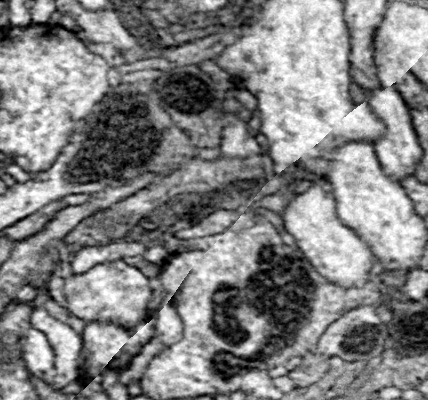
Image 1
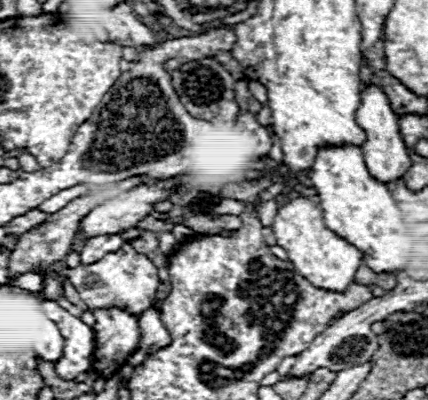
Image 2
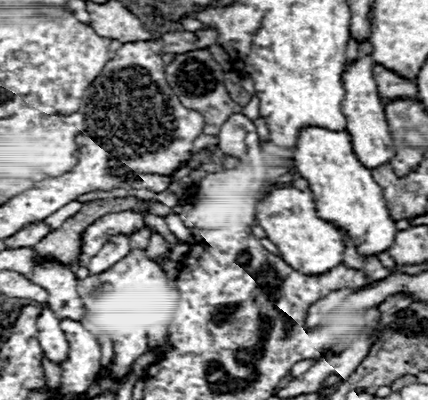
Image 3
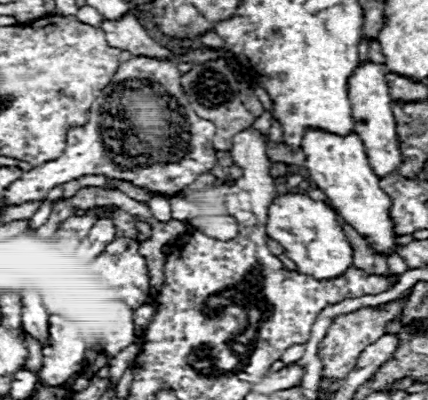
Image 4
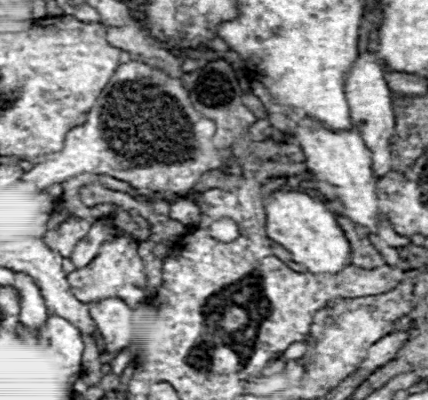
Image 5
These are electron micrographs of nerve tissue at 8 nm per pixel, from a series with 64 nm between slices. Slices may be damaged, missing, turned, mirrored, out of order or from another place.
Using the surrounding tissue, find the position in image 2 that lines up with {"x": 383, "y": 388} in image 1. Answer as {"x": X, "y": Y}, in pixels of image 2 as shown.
{"x": 372, "y": 398}

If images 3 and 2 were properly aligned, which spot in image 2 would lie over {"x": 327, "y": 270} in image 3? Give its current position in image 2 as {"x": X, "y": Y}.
{"x": 339, "y": 280}

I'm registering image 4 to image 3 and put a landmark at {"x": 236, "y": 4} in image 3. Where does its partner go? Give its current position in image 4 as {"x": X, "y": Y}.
{"x": 248, "y": 14}

